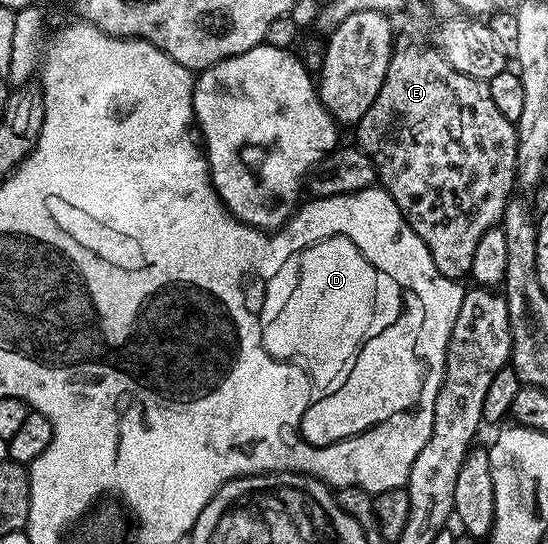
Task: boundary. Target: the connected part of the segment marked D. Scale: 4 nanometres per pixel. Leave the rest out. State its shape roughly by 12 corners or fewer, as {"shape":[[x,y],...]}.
{"shape":[[342,238],[288,255],[262,344],[332,392],[378,266]]}

